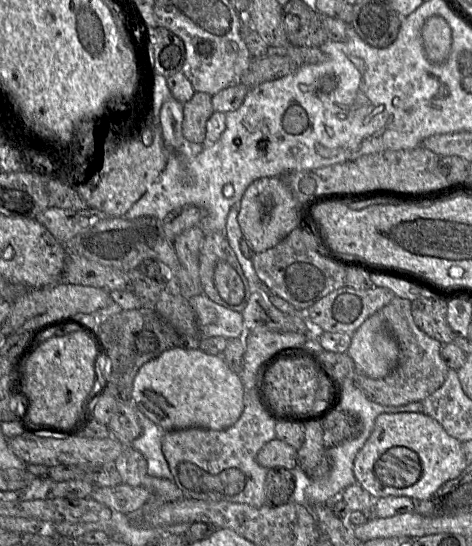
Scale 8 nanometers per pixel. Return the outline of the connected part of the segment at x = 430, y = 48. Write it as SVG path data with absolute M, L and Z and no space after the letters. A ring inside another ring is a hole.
M439 16L429 17L422 27L424 54L429 62L446 61L452 46L452 32L447 21Z

